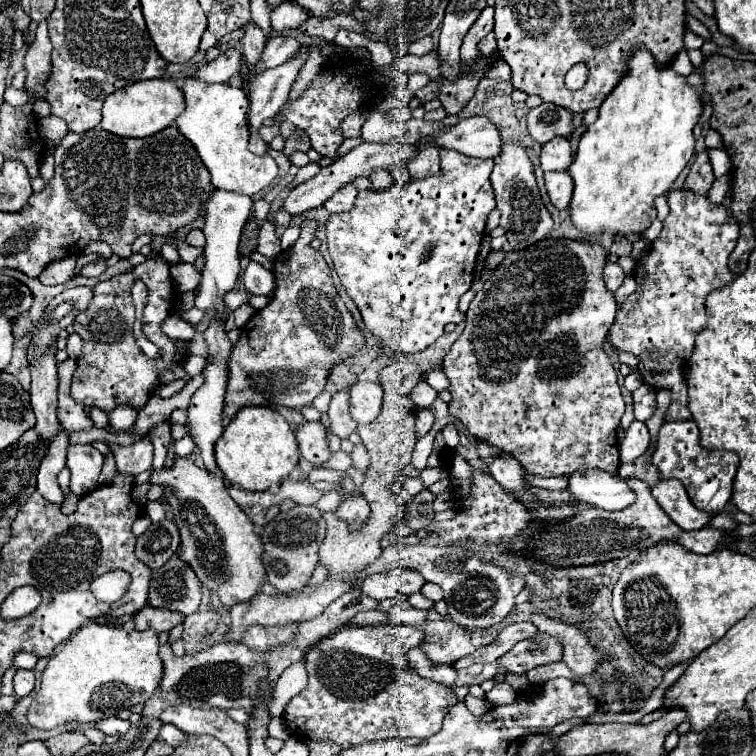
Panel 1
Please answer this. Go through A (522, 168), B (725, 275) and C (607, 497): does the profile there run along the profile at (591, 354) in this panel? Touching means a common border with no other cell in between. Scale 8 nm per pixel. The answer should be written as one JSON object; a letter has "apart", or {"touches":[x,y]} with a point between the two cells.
{"A":{"touches":[531,245]},"B":{"touches":[613,323]},"C":{"touches":[590,469]}}

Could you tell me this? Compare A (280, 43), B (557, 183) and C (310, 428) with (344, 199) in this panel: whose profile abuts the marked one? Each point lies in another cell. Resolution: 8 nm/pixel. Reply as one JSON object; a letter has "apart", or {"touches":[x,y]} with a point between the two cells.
{"A":"apart","B":"apart","C":"apart"}

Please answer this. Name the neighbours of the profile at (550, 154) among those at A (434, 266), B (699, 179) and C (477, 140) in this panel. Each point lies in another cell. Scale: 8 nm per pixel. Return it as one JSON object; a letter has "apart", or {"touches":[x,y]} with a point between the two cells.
{"A":"apart","B":"apart","C":"apart"}

